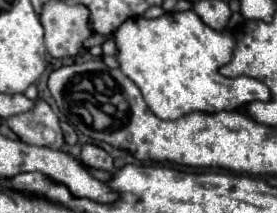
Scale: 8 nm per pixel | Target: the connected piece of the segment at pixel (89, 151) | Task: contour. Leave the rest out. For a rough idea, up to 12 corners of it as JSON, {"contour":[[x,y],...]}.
{"contour":[[86,144],[82,164],[112,170],[112,156],[98,146]]}

